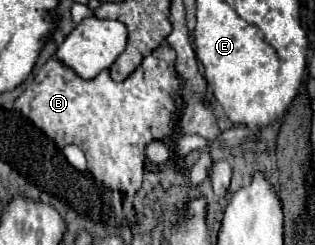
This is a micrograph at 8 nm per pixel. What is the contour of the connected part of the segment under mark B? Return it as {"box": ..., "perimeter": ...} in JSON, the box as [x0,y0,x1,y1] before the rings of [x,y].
{"box":[16,41,184,225],"perimeter":[[[164,41],[152,55],[144,57],[142,65],[122,83],[112,81],[108,71],[102,71],[98,77],[84,81],[72,69],[62,65],[58,59],[50,59],[36,73],[30,87],[16,99],[16,107],[28,117],[38,129],[42,129],[60,149],[68,143],[78,145],[88,159],[88,171],[96,181],[104,183],[110,189],[118,189],[123,194],[123,212],[130,225],[136,223],[136,211],[133,206],[136,193],[142,187],[146,145],[152,141],[166,141],[174,135],[176,127],[176,95],[184,81],[176,73],[176,51]]]}

